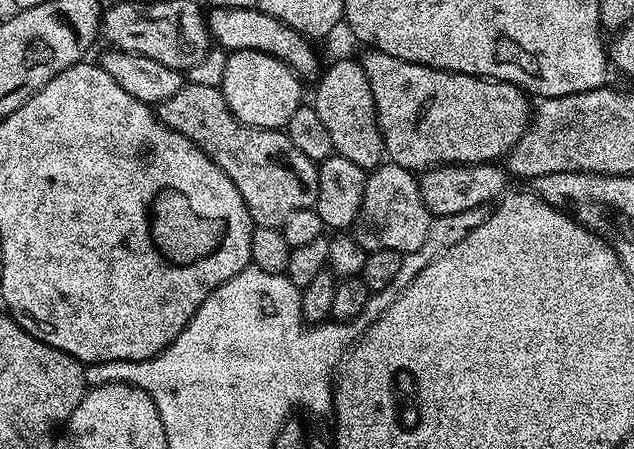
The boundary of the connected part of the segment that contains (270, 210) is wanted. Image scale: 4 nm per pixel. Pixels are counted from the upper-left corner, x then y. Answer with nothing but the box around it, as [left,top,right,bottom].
[155,83,319,229]

